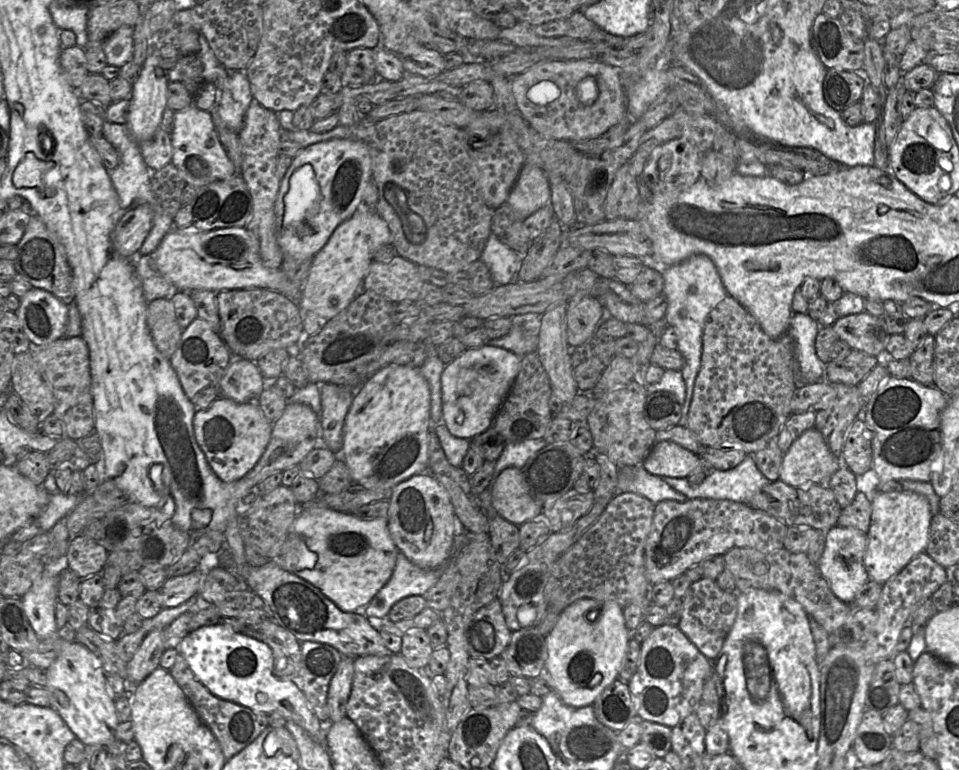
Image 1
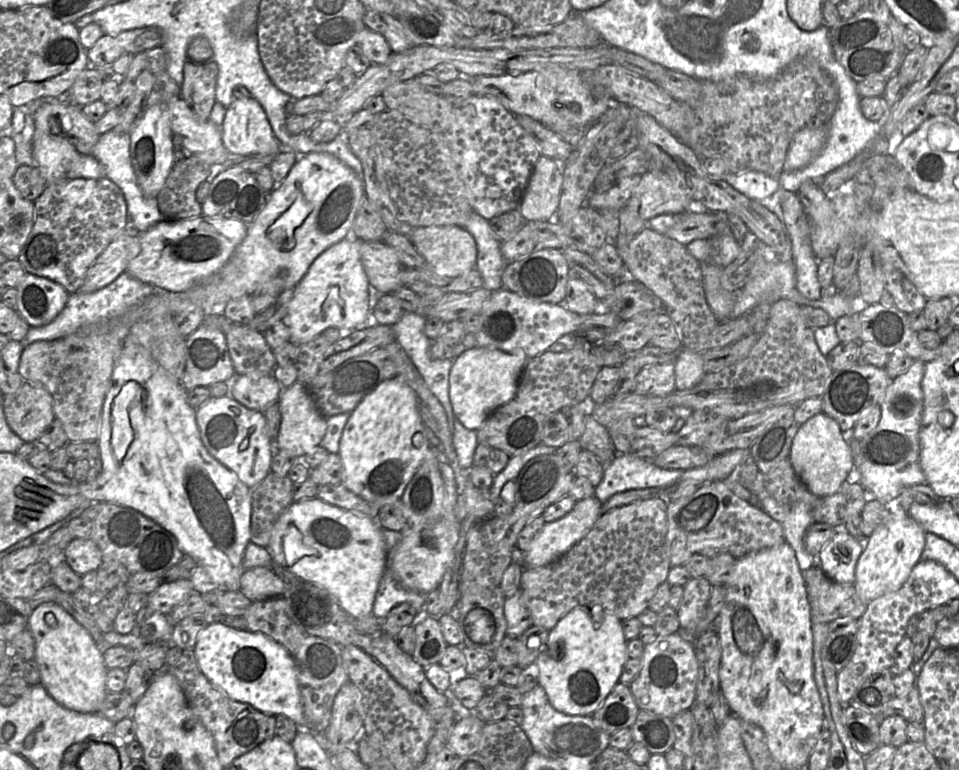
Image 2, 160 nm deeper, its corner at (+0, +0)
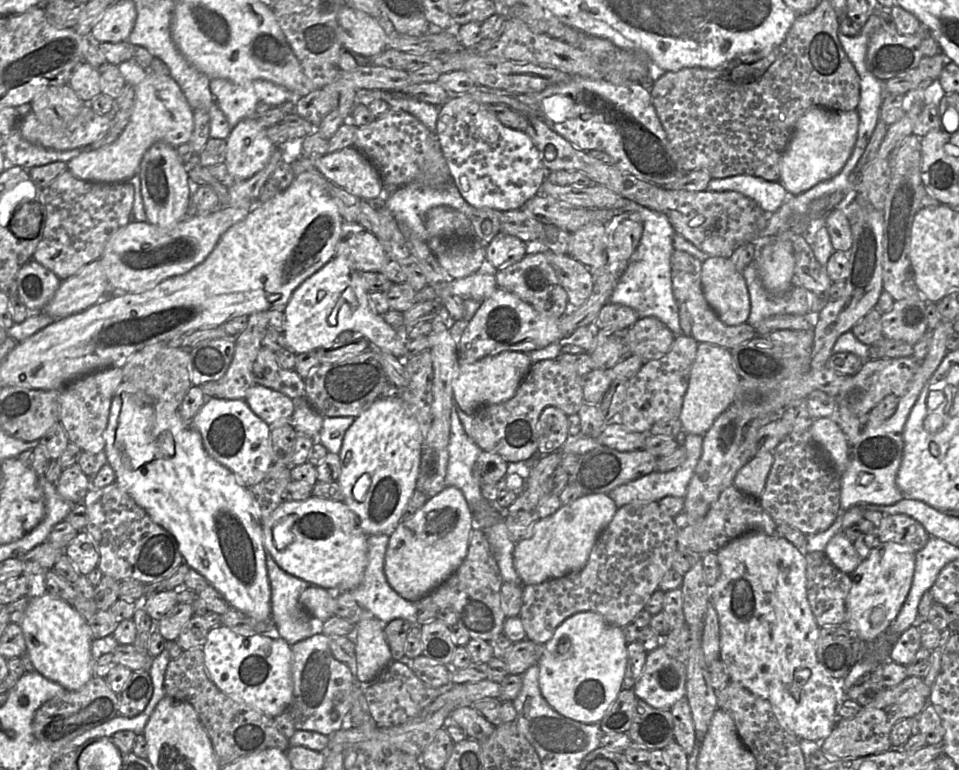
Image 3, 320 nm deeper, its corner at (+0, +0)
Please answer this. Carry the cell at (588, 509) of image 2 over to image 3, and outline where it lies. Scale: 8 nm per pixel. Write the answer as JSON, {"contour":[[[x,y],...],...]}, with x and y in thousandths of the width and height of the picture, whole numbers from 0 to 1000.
{"contour":[[[611,642],[594,655],[586,656],[578,668],[562,674],[555,683],[550,699],[536,710],[536,736],[544,760],[563,758],[608,739],[618,709],[643,661],[634,642]]]}

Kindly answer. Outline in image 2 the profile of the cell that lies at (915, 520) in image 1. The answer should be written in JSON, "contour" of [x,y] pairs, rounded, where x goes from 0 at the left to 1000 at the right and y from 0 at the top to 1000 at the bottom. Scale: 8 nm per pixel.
{"contour":[[[927,655],[927,671],[901,701],[901,712],[893,732],[891,762],[897,778],[903,784],[913,777],[935,768],[947,752],[952,736],[960,727],[960,719],[965,709],[966,691],[946,665],[941,660],[931,660]]]}

